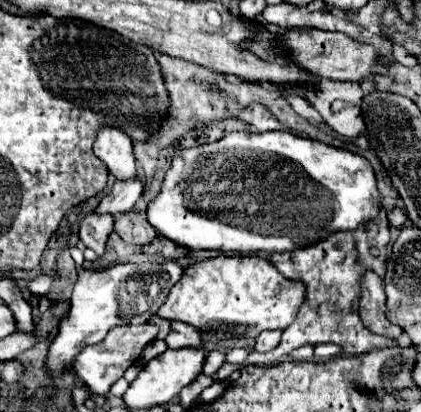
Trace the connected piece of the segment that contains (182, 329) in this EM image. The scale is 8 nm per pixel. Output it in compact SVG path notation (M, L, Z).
M172 321L170 323L170 333L166 335L164 343L170 349L182 349L182 347L202 347L200 335L194 327L188 327L188 323Z

